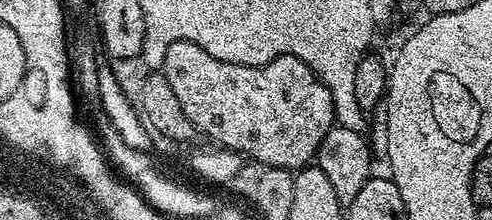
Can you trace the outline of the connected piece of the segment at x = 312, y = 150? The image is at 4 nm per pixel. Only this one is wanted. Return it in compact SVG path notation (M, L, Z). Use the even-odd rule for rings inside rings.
M177 40L176 42L172 42L172 46L168 46L160 71L165 76L168 86L172 86L172 94L176 94L176 99L180 102L180 110L184 110L184 114L193 122L195 129L201 135L203 132L204 135L211 136L214 139L211 141L215 145L228 148L231 152L245 154L247 157L250 155L252 159L259 160L259 165L267 168L289 168L291 170L297 170L307 167L317 157L318 147L322 139L330 133L330 129L335 127L336 124L334 118L334 99L328 90L328 86L324 84L322 79L306 63L295 56L277 56L272 62L261 64L260 66L229 64L223 60L212 58L212 54L208 54L203 48L192 43L191 40Z

